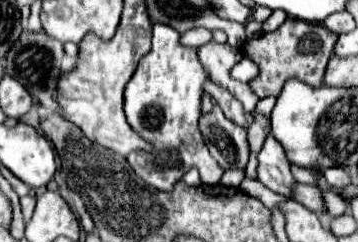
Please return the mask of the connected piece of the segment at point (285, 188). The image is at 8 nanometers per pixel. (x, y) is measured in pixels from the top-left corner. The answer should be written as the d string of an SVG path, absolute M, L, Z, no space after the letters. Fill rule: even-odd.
M271 131L267 132L265 144L259 152L259 168L257 168L259 180L273 192L293 198L293 188L295 188L295 178L291 174L291 164L285 158L285 152L281 144L273 138Z

